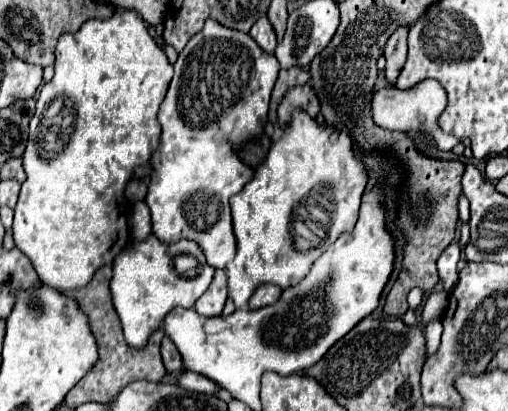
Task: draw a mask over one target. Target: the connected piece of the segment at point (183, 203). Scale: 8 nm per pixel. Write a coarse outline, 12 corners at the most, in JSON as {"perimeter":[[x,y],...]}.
{"perimeter":[[209,19],[175,63],[145,195],[153,233],[235,257],[235,147],[279,61]]}

